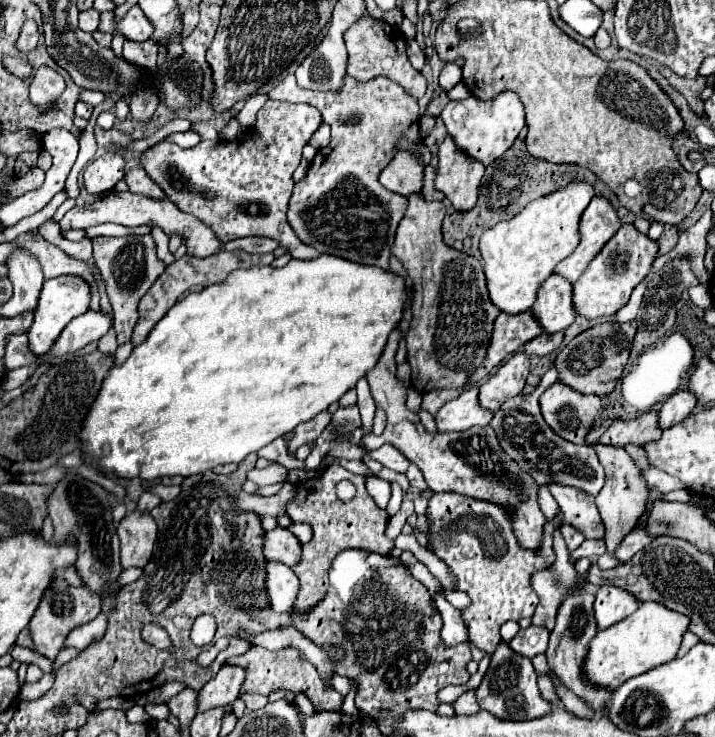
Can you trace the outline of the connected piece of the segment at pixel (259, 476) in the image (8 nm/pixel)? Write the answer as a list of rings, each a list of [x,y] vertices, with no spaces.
[[[278,463],[263,469],[254,468],[253,471],[249,471],[247,479],[257,483],[259,487],[273,485],[273,483],[283,483],[283,481],[287,481],[287,469]]]

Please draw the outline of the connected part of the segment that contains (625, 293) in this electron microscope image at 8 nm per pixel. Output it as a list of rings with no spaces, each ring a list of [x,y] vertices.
[[[621,225],[617,235],[613,235],[611,241],[601,249],[601,253],[589,263],[585,275],[581,275],[581,279],[573,285],[573,303],[577,313],[589,319],[617,313],[629,301],[635,285],[649,273],[657,251],[657,241],[637,231],[635,225]]]

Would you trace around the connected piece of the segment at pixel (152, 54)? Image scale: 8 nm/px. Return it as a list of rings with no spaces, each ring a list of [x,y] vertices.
[[[129,39],[123,45],[123,57],[129,63],[135,63],[139,67],[145,67],[149,71],[155,69],[157,65],[157,43],[153,43],[153,39],[141,41],[141,43],[129,43]]]

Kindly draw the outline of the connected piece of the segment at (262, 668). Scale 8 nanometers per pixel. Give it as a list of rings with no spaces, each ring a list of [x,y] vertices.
[[[249,649],[245,655],[233,657],[231,661],[247,667],[247,677],[245,677],[245,683],[241,685],[241,693],[269,695],[275,689],[289,689],[293,693],[303,691],[309,695],[315,709],[329,709],[329,711],[341,709],[341,703],[343,703],[341,693],[337,693],[333,687],[325,687],[325,681],[317,675],[317,669],[309,661],[305,661],[295,649],[283,649],[283,651]]]

